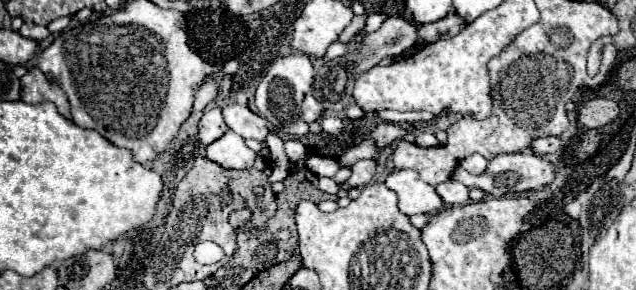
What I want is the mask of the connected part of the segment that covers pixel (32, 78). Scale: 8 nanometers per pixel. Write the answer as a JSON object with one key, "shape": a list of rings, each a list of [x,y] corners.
{"shape":[[[29,69],[27,75],[21,77],[21,101],[25,103],[43,103],[43,101],[51,101],[57,105],[59,113],[69,117],[69,101],[67,95],[63,93],[61,87],[57,87],[55,83],[47,81],[45,75],[39,69]]]}

